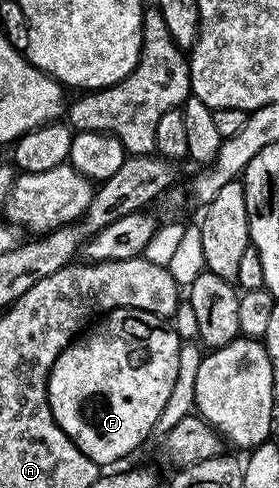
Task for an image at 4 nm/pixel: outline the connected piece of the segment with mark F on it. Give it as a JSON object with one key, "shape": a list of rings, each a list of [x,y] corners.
{"shape":[[[115,308],[99,322],[93,323],[87,334],[64,348],[50,370],[50,410],[61,430],[95,464],[112,464],[130,455],[144,439],[152,436],[154,422],[158,422],[158,414],[162,414],[162,406],[166,406],[166,398],[170,398],[170,390],[174,390],[174,378],[178,378],[178,354],[182,343],[175,327],[168,325],[167,328],[164,324],[167,323],[161,317],[146,310]]]}

